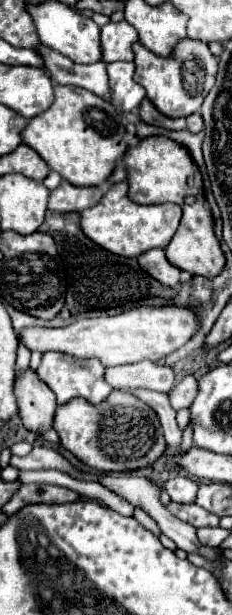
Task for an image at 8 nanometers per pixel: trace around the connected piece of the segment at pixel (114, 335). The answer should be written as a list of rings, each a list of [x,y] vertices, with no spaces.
[[[162,305],[162,307],[132,307],[120,315],[98,317],[98,319],[80,319],[60,329],[30,327],[20,331],[24,345],[30,351],[60,351],[74,355],[78,359],[96,357],[104,367],[126,365],[138,361],[158,361],[180,349],[192,339],[200,329],[200,317],[190,305]]]

